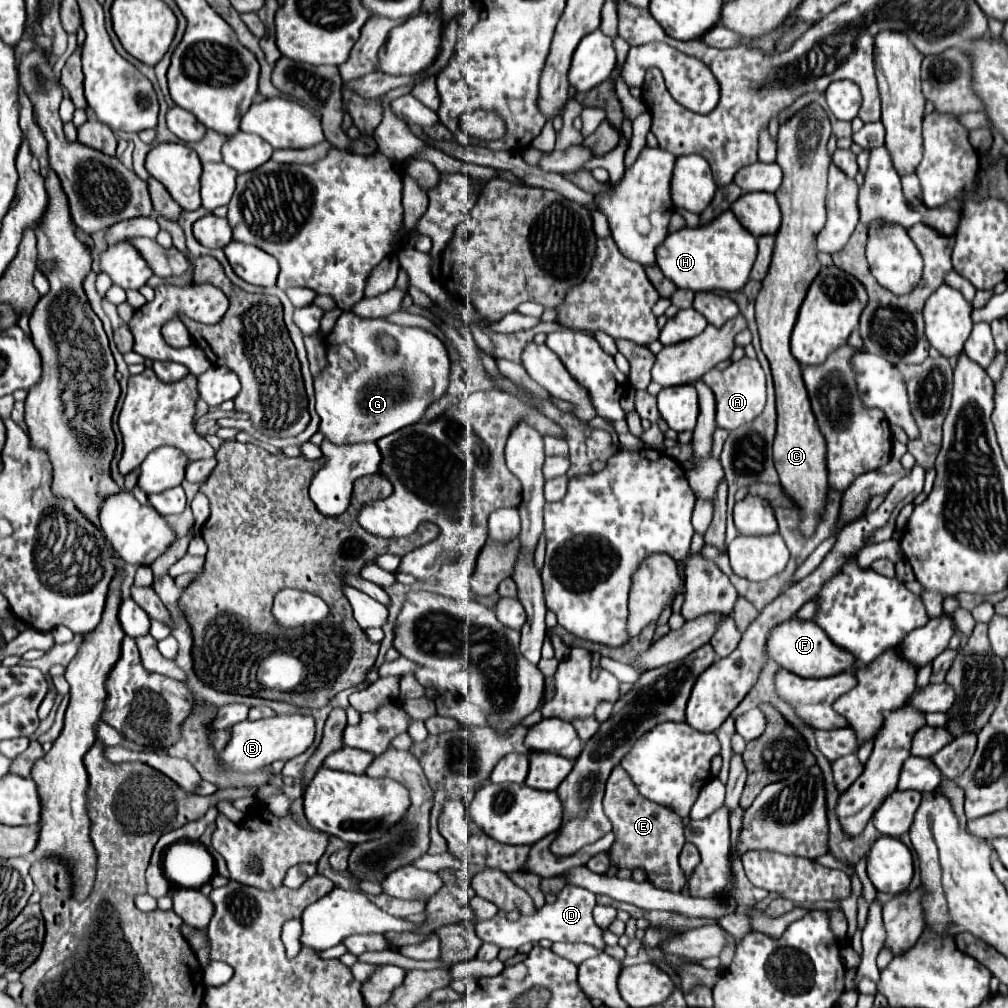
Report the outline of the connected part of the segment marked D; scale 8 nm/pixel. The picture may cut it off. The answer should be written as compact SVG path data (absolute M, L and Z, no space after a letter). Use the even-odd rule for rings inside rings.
M566 885L558 893L554 903L546 903L534 915L520 917L516 923L510 923L506 917L496 915L488 921L478 923L476 933L482 941L496 943L502 949L506 949L506 947L518 949L524 943L538 943L540 939L548 939L548 941L566 941L566 943L588 943L588 945L604 951L604 947L606 947L606 943L602 939L604 931L592 919L594 905L596 905L596 895L594 893L590 893L588 889L582 889L578 885Z

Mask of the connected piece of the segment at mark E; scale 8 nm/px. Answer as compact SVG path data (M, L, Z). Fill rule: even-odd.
M620 765L612 769L612 775L606 783L604 813L612 821L612 831L616 835L614 845L608 853L610 865L630 871L644 869L646 881L652 881L654 887L666 891L682 891L682 887L686 885L686 875L678 865L678 855L686 843L682 819L668 807L642 797L636 785L630 781L630 775Z

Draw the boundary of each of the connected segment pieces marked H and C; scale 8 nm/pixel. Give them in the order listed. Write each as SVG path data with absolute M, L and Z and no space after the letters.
M732 211L720 213L714 221L710 221L710 225L702 225L702 227L684 227L680 231L670 233L664 243L656 249L656 265L662 269L662 273L672 279L676 283L676 287L680 289L690 289L690 291L712 291L712 289L722 289L722 291L738 291L746 285L750 269L754 265L756 259L756 237L746 231L738 219L734 217Z
M806 105L794 117L778 127L778 157L776 163L784 171L784 181L776 199L782 209L782 225L778 229L772 265L762 279L762 289L756 297L756 321L762 341L762 351L770 361L774 387L776 387L776 411L778 427L774 437L774 463L780 477L780 485L786 495L800 507L804 535L812 535L826 505L828 495L828 471L826 471L826 441L816 425L810 409L808 393L802 381L802 367L790 353L790 333L798 317L798 309L806 297L810 281L820 271L816 257L816 235L824 227L826 209L826 175L830 155L826 149L830 137L830 119L820 105Z

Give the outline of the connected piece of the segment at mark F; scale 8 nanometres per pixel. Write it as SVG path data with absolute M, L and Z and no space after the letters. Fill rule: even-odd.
M796 617L772 629L766 649L776 663L800 677L832 677L842 671L850 671L856 663L854 657L844 649L838 649L838 645L834 645L834 641L830 641L814 621L800 621Z

